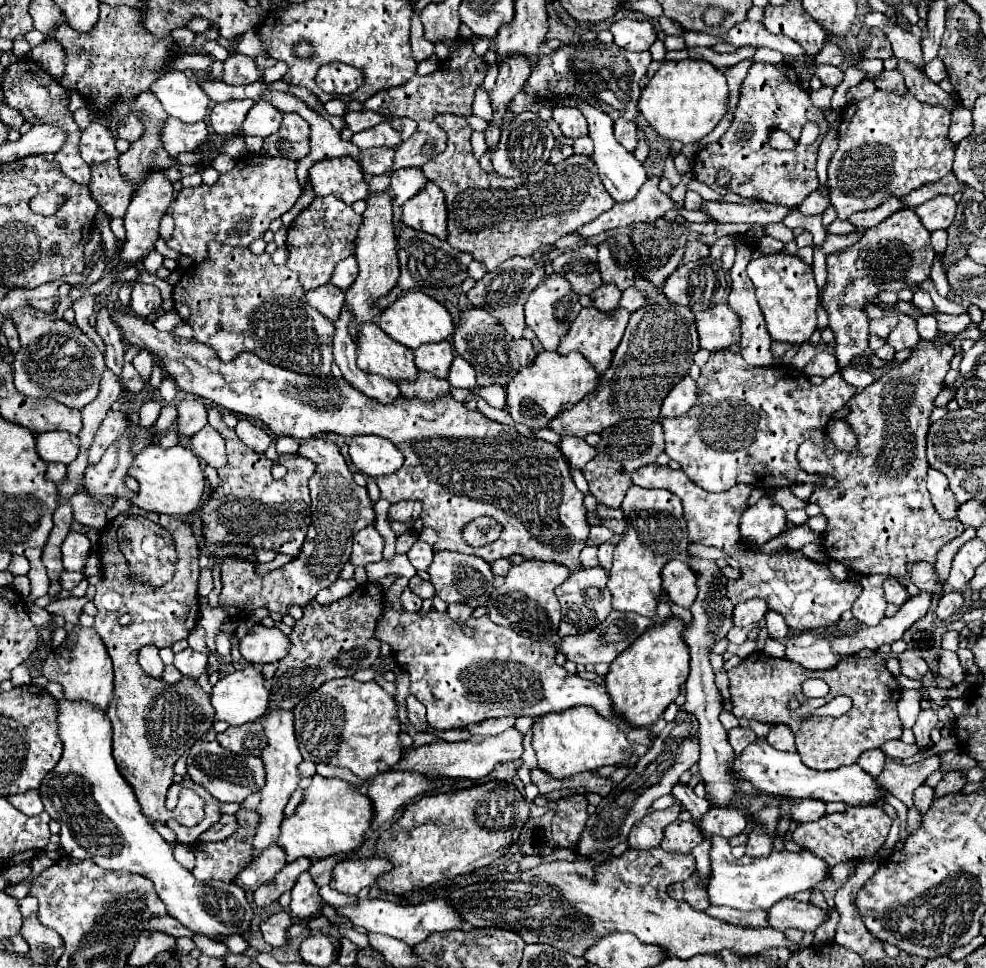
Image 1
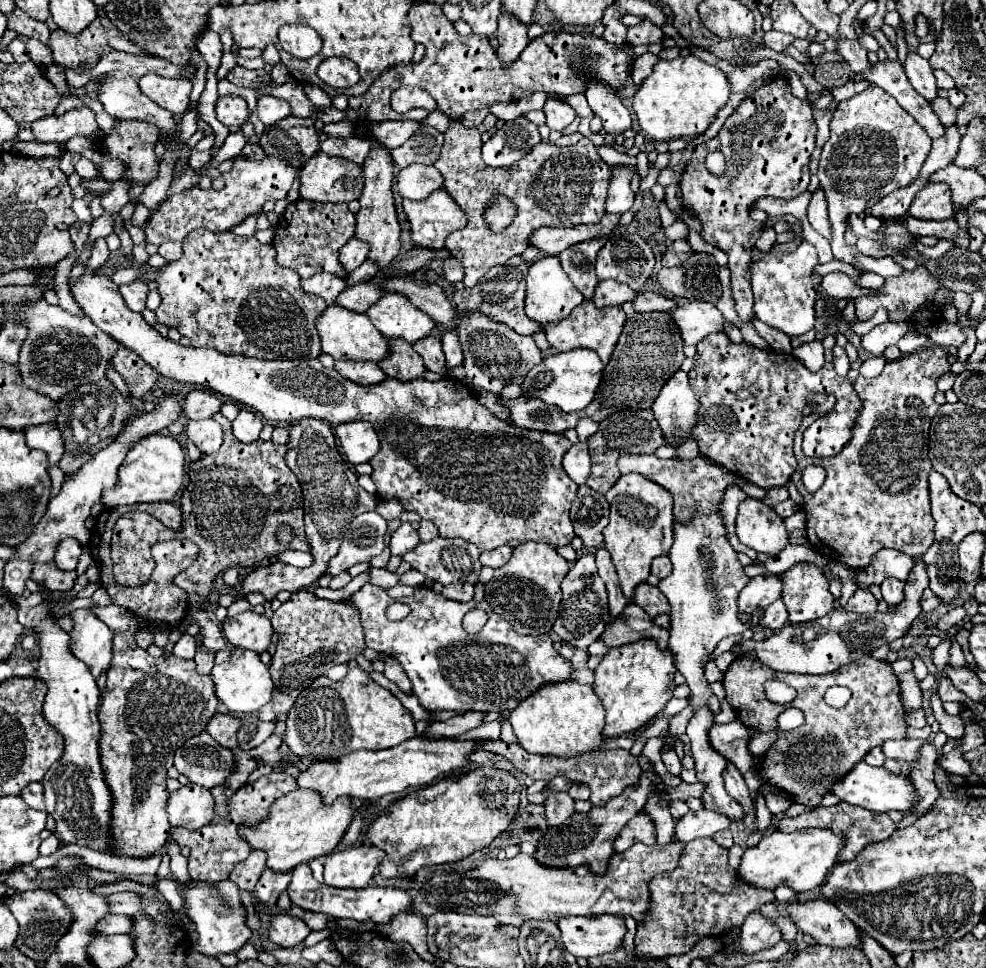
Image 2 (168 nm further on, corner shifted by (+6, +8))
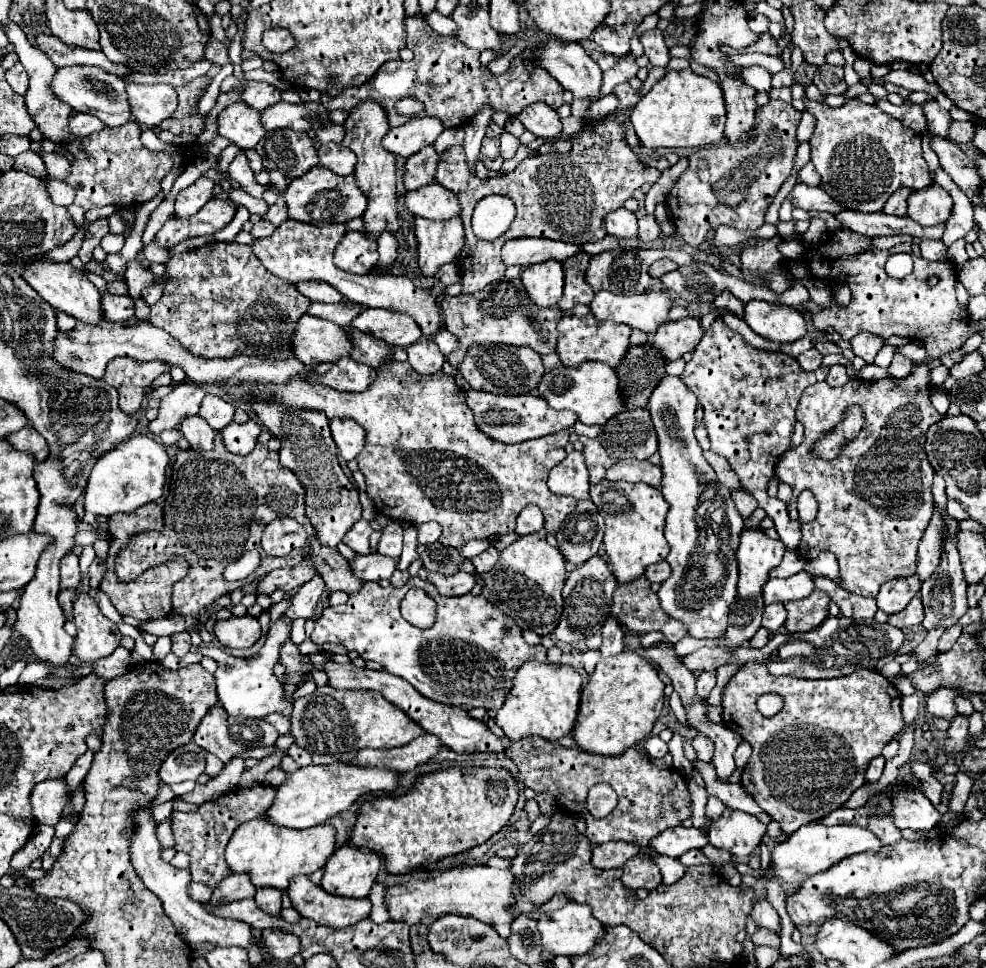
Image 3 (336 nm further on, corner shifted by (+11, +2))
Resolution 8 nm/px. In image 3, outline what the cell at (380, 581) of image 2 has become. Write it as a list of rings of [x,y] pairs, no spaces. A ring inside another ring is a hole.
[[[216,432],[216,442],[210,452],[178,452],[170,476],[170,492],[164,502],[164,528],[162,532],[140,532],[130,536],[130,542],[116,556],[116,574],[122,582],[132,582],[152,564],[166,562],[172,554],[182,554],[190,560],[190,574],[186,574],[172,590],[172,604],[180,616],[198,618],[202,610],[210,608],[220,596],[234,592],[250,580],[226,582],[222,572],[226,562],[238,560],[244,552],[256,550],[262,560],[250,580],[260,578],[276,568],[294,568],[302,562],[314,564],[314,568],[326,578],[328,590],[344,590],[348,594],[358,592],[366,582],[356,578],[350,570],[348,560],[330,548],[324,548],[316,540],[316,530],[304,516],[304,488],[300,480],[278,462],[278,452],[270,452],[264,444],[246,456],[236,456],[226,450],[222,434]],[[280,516],[298,520],[306,534],[310,552],[286,558],[270,558],[260,548],[262,530],[268,522]]]

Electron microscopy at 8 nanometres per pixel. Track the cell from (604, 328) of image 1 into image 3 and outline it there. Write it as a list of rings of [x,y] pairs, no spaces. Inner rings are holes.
[[[584,304],[574,306],[572,310],[562,312],[562,318],[558,320],[558,346],[556,354],[560,356],[560,362],[564,366],[578,366],[580,362],[596,360],[604,362],[608,366],[618,366],[622,356],[626,354],[626,348],[630,346],[630,332],[632,328],[626,324],[616,322],[598,322],[594,314],[590,314],[590,308]]]

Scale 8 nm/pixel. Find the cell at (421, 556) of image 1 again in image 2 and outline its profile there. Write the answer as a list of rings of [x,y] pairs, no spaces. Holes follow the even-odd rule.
[[[401,524],[393,534],[391,534],[391,542],[389,542],[389,548],[393,554],[405,554],[409,552],[411,548],[415,548],[415,544],[419,544],[419,536],[417,532],[413,530],[411,524]]]

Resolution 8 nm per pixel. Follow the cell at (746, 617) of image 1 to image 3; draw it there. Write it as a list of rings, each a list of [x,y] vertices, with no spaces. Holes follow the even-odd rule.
[[[798,572],[790,578],[770,578],[762,588],[762,598],[764,598],[764,606],[768,606],[774,602],[804,598],[812,590],[814,590],[812,576],[806,572]]]

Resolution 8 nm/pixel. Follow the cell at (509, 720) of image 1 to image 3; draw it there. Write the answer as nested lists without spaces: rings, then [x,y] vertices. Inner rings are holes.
[[[424,732],[420,738],[414,738],[414,742],[408,742],[402,748],[390,748],[390,750],[372,750],[364,748],[358,752],[358,756],[352,760],[352,764],[360,766],[386,766],[398,772],[414,770],[416,766],[428,762],[434,758],[444,744],[434,736]]]

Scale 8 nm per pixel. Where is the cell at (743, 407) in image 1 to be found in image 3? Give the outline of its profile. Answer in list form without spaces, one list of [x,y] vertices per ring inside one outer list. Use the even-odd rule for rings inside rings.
[[[716,318],[680,376],[704,408],[704,426],[708,430],[710,450],[728,460],[730,468],[738,474],[742,488],[750,492],[758,506],[774,520],[780,540],[792,552],[798,550],[802,538],[800,526],[790,520],[786,504],[782,500],[772,500],[766,490],[774,476],[778,458],[792,446],[794,412],[800,394],[806,386],[825,381],[828,372],[829,367],[824,365],[813,372],[804,372],[792,356],[758,350],[732,332],[722,318]]]

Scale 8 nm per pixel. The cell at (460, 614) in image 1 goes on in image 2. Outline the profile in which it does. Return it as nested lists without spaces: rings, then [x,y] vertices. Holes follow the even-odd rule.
[[[449,584],[443,588],[443,596],[451,598],[451,600],[459,600],[459,602],[467,602],[473,600],[473,586],[471,584]]]

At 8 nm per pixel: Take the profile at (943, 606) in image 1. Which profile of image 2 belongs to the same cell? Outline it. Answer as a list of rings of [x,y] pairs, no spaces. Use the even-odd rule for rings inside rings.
[[[927,588],[927,590],[923,592],[919,604],[921,604],[921,610],[923,610],[923,612],[931,612],[931,610],[935,610],[935,608],[939,606],[939,598],[933,596],[933,592]]]

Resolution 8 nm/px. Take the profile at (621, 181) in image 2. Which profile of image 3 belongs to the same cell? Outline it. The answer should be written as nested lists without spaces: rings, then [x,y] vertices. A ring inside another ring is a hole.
[[[626,208],[612,210],[606,216],[604,226],[606,226],[608,234],[614,234],[614,236],[620,236],[620,238],[636,238],[636,234],[638,234],[636,214],[630,212],[630,210],[626,210]]]

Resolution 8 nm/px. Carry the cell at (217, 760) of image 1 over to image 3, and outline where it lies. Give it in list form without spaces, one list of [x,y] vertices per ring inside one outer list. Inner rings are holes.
[[[188,742],[170,752],[170,756],[160,768],[160,778],[166,784],[198,780],[204,774],[204,768],[206,768],[206,752],[198,744]]]

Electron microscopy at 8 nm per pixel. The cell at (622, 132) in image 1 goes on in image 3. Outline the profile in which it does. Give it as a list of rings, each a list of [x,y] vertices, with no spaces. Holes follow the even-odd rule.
[[[548,40],[538,44],[536,60],[564,86],[564,90],[570,90],[574,98],[598,102],[600,100],[600,88],[602,88],[602,70],[600,66],[584,52],[584,48],[578,42],[564,42],[564,40]]]

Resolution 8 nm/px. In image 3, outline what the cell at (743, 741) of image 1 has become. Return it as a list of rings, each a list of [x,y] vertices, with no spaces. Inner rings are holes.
[[[698,734],[694,740],[692,740],[692,746],[698,754],[698,760],[702,762],[710,762],[712,756],[714,756],[714,742],[710,742],[710,738],[706,738],[704,734]]]

